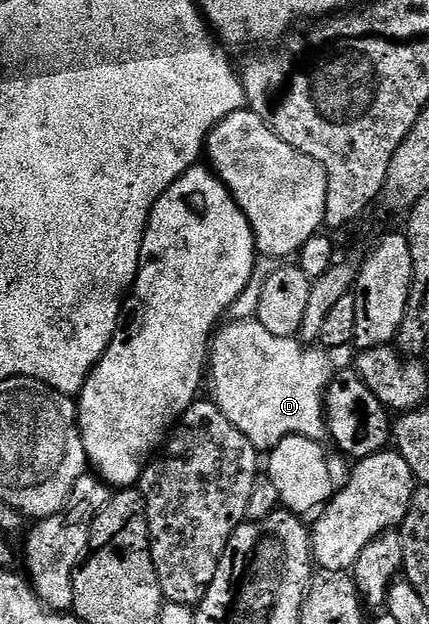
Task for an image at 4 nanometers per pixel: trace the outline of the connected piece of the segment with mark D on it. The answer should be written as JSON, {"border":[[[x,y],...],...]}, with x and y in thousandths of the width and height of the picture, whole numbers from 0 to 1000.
{"border":[[[545,513],[538,518],[538,522],[520,521],[501,534],[485,569],[485,593],[492,601],[499,598],[497,643],[550,688],[583,700],[583,710],[599,715],[604,723],[636,721],[650,708],[674,704],[674,696],[748,704],[748,696],[755,696],[765,683],[755,639],[783,598],[783,588],[769,582],[769,567],[751,558],[704,561],[702,546],[634,538],[634,532],[625,532],[625,526],[615,526],[615,519],[599,513]]]}

